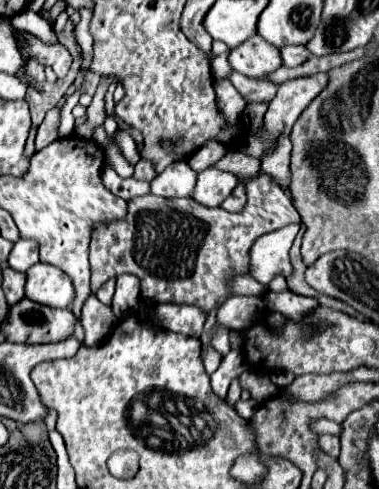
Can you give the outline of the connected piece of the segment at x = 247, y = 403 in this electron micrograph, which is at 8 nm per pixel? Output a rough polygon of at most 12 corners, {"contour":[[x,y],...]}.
{"contour":[[238,400],[234,410],[250,420],[258,408],[256,400]]}

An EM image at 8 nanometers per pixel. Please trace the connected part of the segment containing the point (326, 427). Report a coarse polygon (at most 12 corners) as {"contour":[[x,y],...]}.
{"contour":[[318,420],[316,430],[340,436],[342,424]]}

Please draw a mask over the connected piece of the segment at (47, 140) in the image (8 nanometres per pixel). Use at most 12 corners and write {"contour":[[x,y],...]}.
{"contour":[[60,106],[38,126],[36,152],[58,140]]}

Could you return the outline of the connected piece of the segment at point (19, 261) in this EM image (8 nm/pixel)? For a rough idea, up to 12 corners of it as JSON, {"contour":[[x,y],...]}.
{"contour":[[18,240],[8,264],[26,272],[38,262],[38,242]]}

